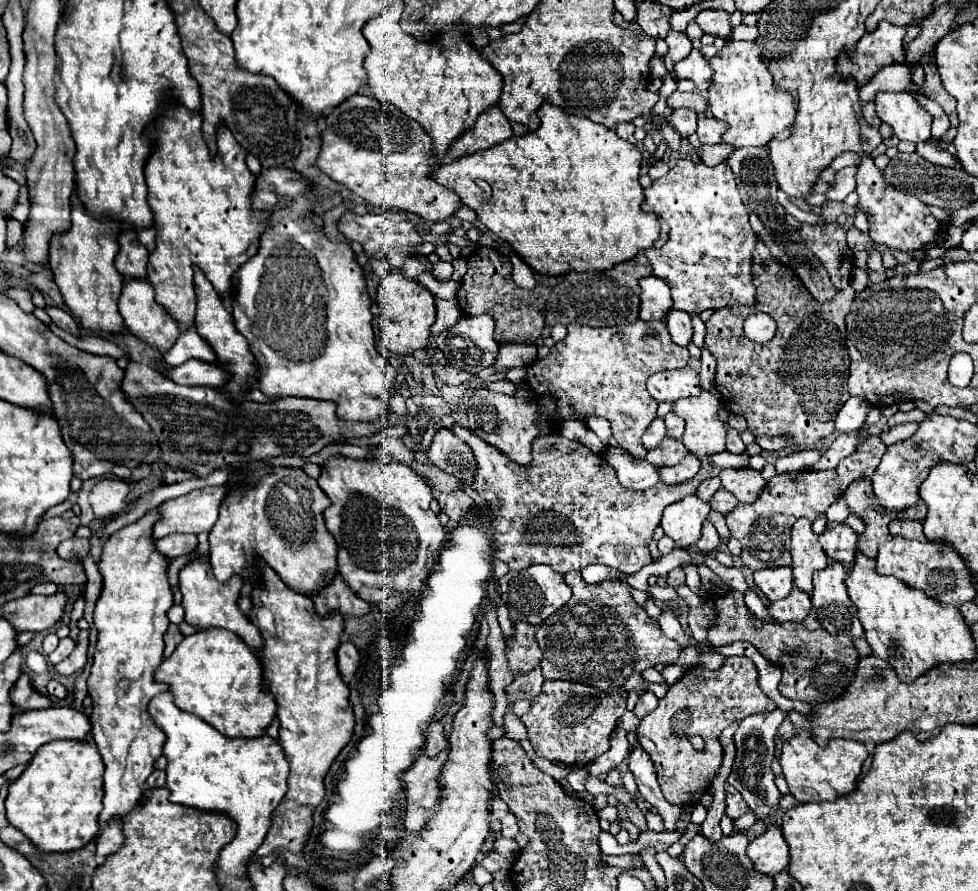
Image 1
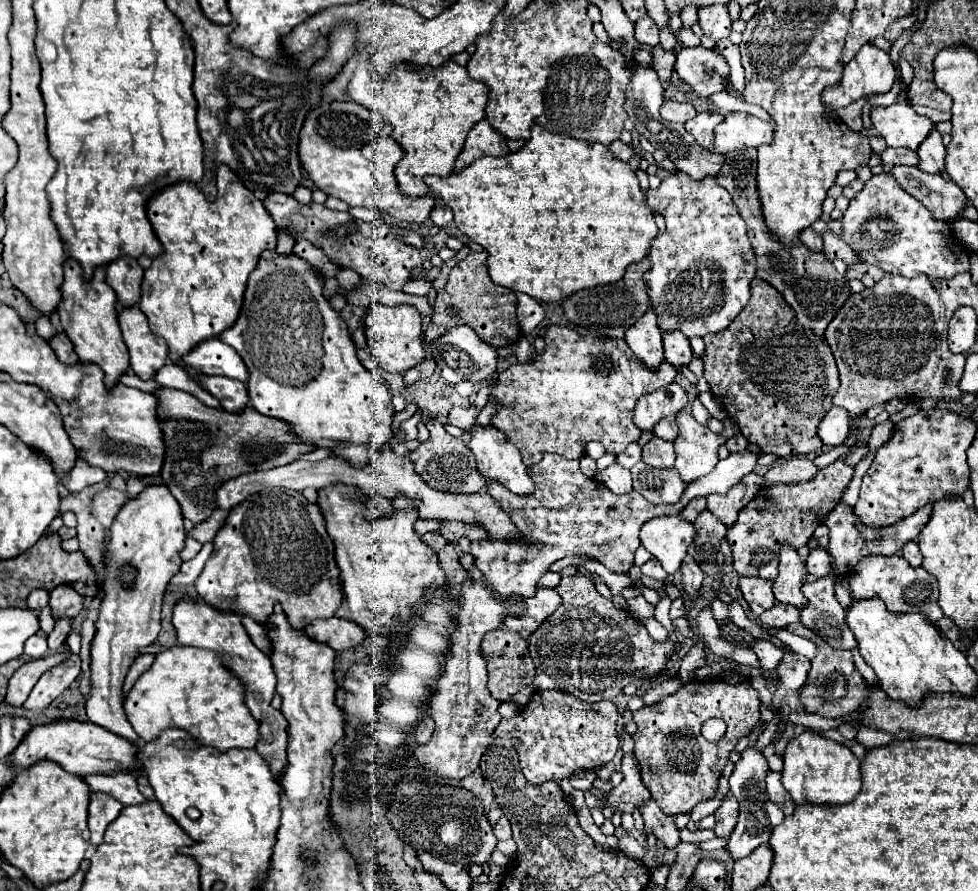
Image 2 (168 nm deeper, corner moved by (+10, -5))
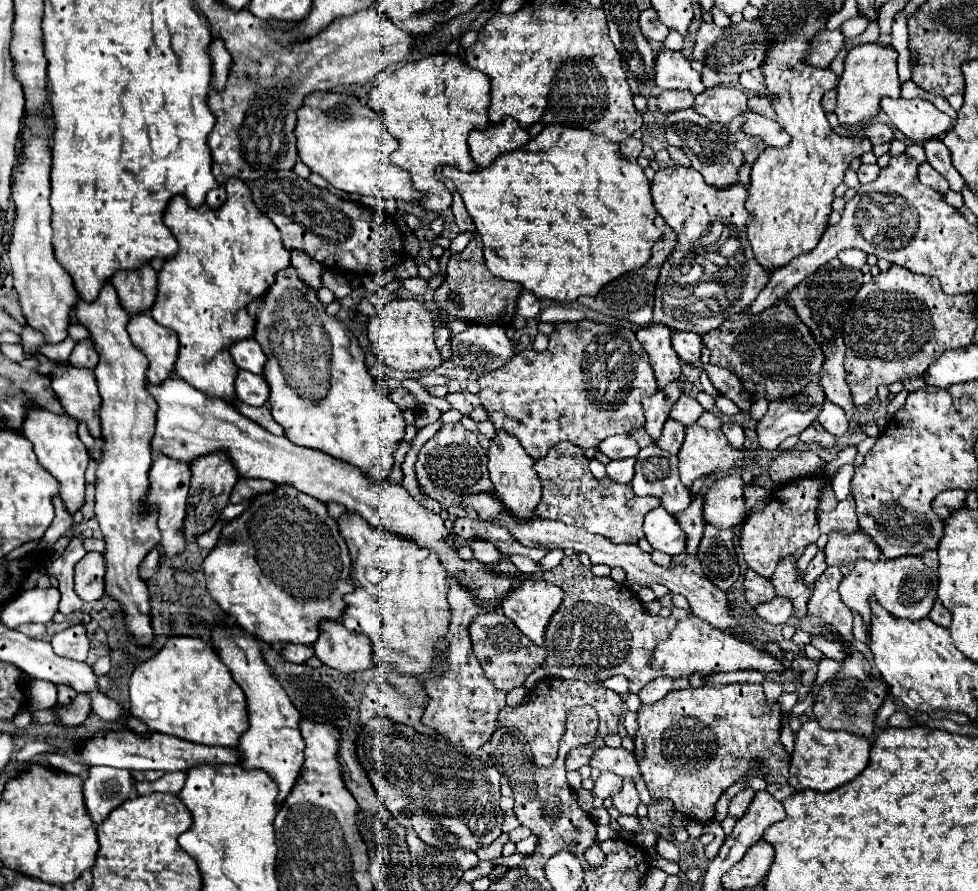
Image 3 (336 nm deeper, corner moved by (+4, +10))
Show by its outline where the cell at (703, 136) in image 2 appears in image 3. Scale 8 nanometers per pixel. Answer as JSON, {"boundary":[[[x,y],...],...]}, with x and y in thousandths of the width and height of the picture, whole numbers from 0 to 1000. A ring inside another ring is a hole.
{"boundary":[[[731,97],[723,99],[711,108],[709,123],[727,137],[745,139],[752,130],[764,126],[764,105],[749,97]]]}

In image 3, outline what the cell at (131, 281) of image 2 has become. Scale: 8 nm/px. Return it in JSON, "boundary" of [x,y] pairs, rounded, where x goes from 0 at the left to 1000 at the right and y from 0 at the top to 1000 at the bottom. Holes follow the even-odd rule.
{"boundary":[[[154,296],[142,301],[140,305],[120,305],[113,319],[132,355],[150,350],[161,334],[161,305]]]}

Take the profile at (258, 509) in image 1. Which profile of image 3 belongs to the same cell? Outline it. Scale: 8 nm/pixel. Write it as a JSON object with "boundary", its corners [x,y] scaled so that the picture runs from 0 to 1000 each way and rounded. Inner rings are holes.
{"boundary":[[[283,543],[279,552],[263,557],[255,572],[236,584],[228,599],[230,602],[222,615],[218,615],[208,631],[214,667],[226,680],[226,685],[257,714],[283,727],[291,723],[312,723],[287,730],[291,741],[312,745],[322,736],[320,727],[316,725],[324,721],[326,700],[330,696],[347,698],[353,685],[351,669],[355,664],[363,664],[363,655],[359,651],[359,626],[355,611],[347,599],[345,584],[340,584],[334,577],[332,566],[320,561],[320,557],[304,552],[304,548],[296,543]]]}

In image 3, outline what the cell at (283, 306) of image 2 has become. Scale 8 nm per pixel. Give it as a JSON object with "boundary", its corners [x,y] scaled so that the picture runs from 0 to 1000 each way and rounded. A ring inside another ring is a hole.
{"boundary":[[[300,299],[287,303],[275,328],[255,343],[255,350],[263,355],[263,366],[259,379],[269,388],[273,397],[271,426],[277,435],[275,460],[283,476],[289,478],[291,489],[310,503],[328,505],[345,516],[365,523],[383,543],[390,543],[400,532],[404,521],[402,507],[414,487],[414,469],[404,451],[400,451],[398,440],[392,431],[385,431],[373,411],[373,400],[365,391],[359,373],[343,355],[332,352],[332,341],[324,337],[324,328],[318,325],[302,305]]]}

